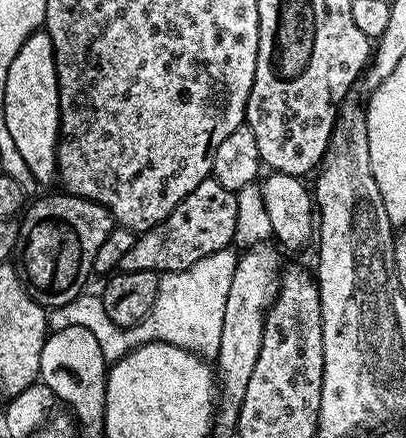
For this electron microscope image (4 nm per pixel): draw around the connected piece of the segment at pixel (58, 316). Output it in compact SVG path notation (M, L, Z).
M232 246L219 249L203 261L195 261L182 271L166 271L157 280L157 292L151 309L138 323L120 327L107 317L105 300L100 294L83 293L67 305L52 308L47 315L52 331L68 327L88 329L99 341L106 361L123 358L129 351L144 343L170 343L179 349L196 351L202 357L216 356L219 337L223 333L223 308L227 305L227 293L231 290L231 277L235 277L235 265L239 255Z

